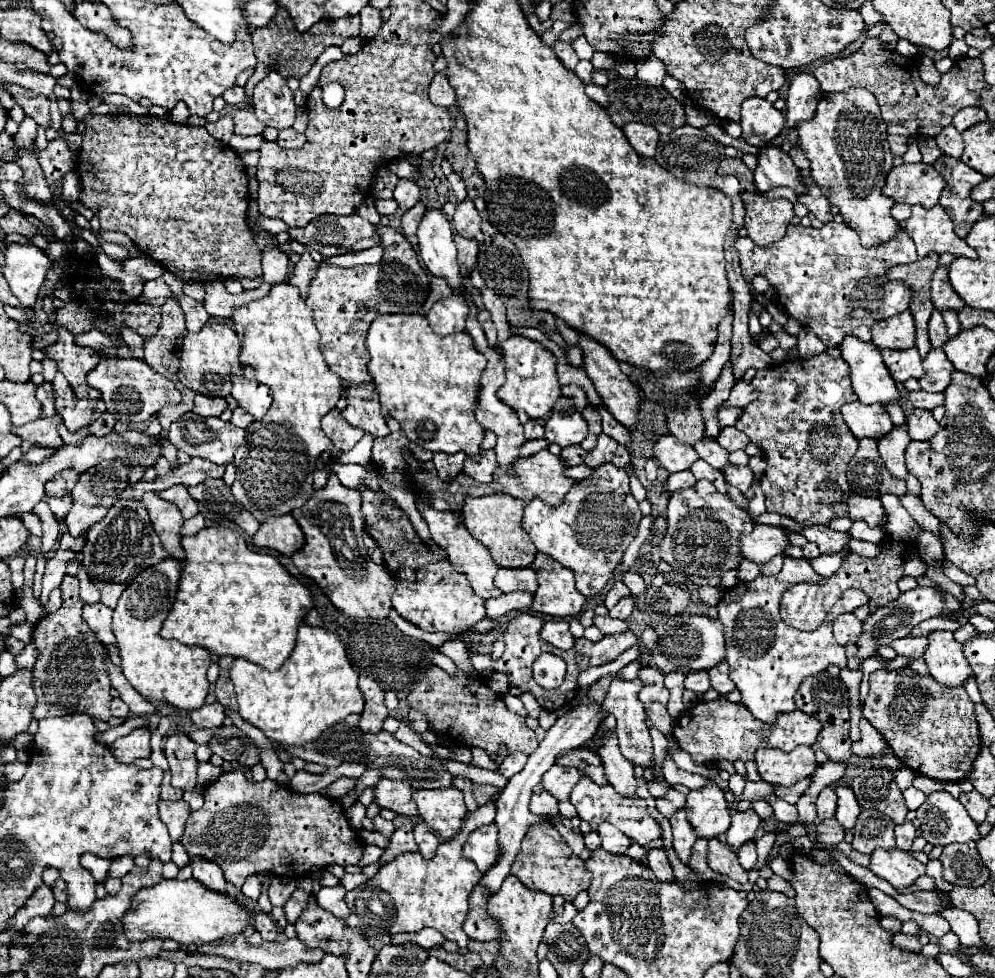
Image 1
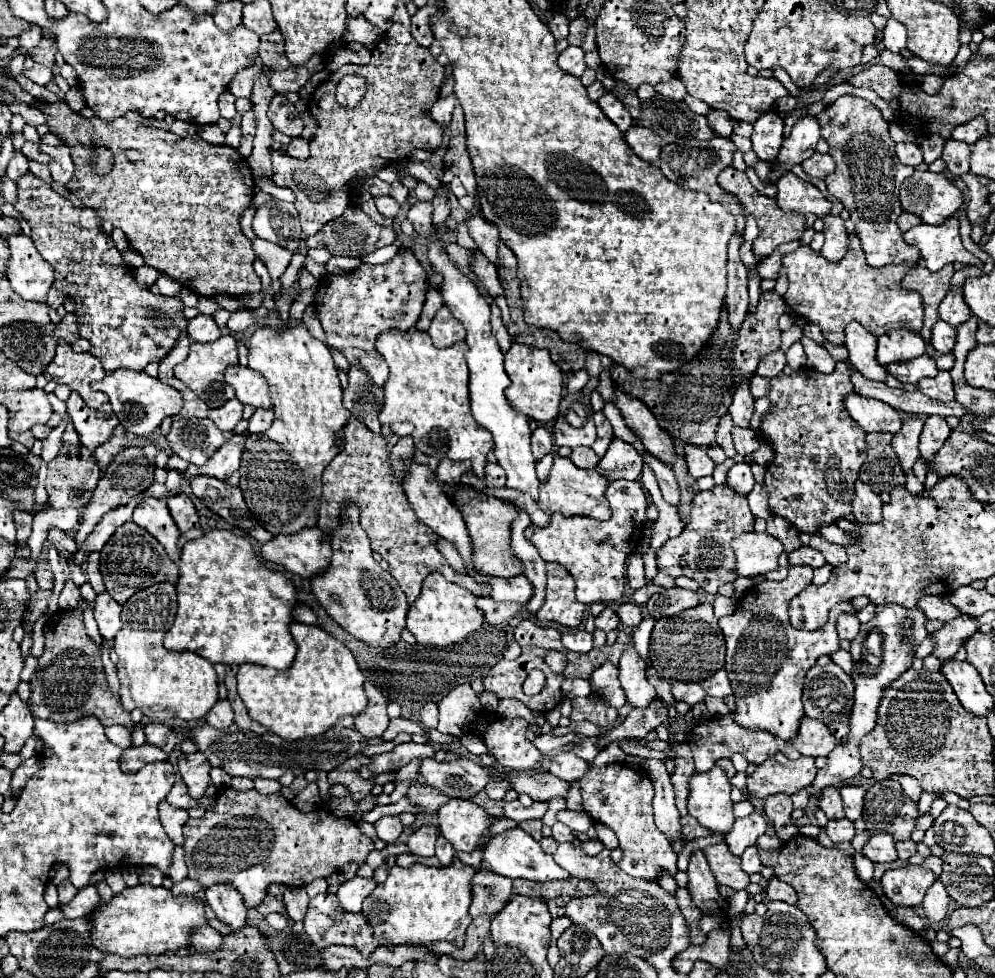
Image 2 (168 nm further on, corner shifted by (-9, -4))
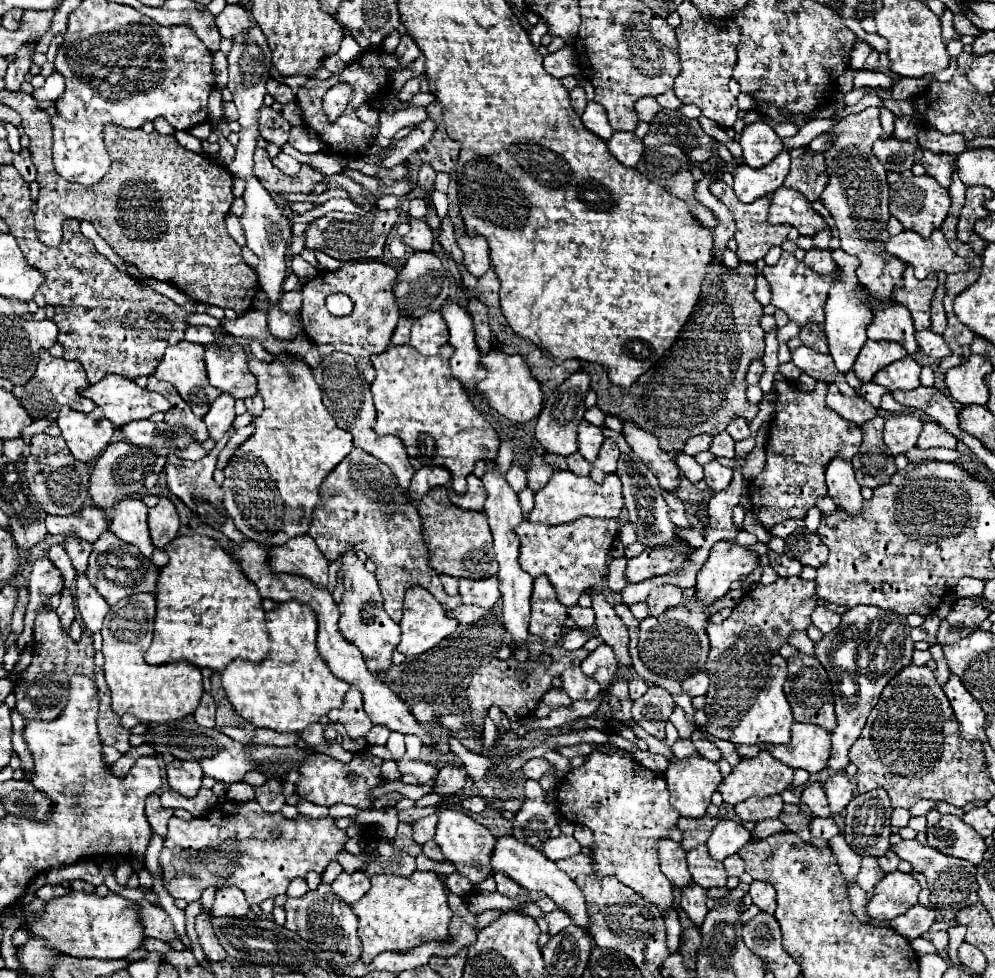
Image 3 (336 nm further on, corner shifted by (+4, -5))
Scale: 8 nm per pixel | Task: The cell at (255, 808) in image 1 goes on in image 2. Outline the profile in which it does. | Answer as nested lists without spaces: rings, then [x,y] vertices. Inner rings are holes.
[[[225,787],[219,791],[219,795],[215,797],[215,809],[207,809],[201,819],[189,819],[185,823],[183,835],[189,877],[197,879],[203,887],[211,887],[213,883],[233,883],[243,895],[247,907],[257,907],[267,895],[267,887],[271,883],[305,887],[313,879],[329,877],[349,863],[365,865],[367,855],[375,849],[373,841],[359,831],[357,823],[351,817],[335,817],[327,807],[303,813],[281,793],[261,795],[255,789],[237,791],[233,787]]]

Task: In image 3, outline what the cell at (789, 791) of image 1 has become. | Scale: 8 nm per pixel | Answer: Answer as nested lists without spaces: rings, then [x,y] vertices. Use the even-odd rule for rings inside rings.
[[[778,794],[774,796],[766,796],[766,798],[748,798],[740,804],[734,806],[736,816],[740,816],[740,820],[752,820],[752,822],[760,822],[766,818],[778,818],[778,814],[782,812],[782,798]]]

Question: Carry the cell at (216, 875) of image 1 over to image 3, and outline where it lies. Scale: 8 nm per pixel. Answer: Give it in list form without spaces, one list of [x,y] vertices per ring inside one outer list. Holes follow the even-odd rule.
[[[202,912],[196,916],[198,942],[210,962],[222,962],[226,958],[226,952],[224,952],[224,948],[220,948],[220,942],[216,940],[216,936],[212,936],[212,926],[208,924],[208,920],[212,920],[210,912]]]

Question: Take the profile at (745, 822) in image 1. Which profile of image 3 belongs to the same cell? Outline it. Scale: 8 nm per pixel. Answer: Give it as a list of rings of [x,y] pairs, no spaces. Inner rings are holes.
[[[720,820],[714,826],[710,838],[706,840],[706,846],[714,860],[724,860],[736,854],[748,840],[750,840],[750,832],[740,822]]]

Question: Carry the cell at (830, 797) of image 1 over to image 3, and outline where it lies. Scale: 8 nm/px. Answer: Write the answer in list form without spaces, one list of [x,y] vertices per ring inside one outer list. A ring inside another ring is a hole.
[[[814,782],[814,784],[808,784],[802,792],[802,802],[812,810],[814,816],[830,816],[830,808],[828,808],[828,800],[826,800],[826,794],[824,794],[824,788],[820,782]]]

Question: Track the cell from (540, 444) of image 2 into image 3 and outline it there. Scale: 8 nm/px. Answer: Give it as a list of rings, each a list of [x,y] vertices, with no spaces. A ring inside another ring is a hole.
[[[514,464],[514,466],[508,470],[506,478],[508,478],[508,484],[512,486],[514,492],[522,492],[522,490],[526,488],[526,472],[524,472],[522,466],[516,466],[516,464]]]

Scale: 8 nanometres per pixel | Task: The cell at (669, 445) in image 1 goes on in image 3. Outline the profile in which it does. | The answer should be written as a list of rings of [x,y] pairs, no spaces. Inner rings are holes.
[[[680,452],[680,454],[676,456],[676,464],[678,464],[678,468],[682,470],[682,474],[684,474],[692,484],[696,484],[696,482],[702,480],[702,466],[700,466],[692,456]]]

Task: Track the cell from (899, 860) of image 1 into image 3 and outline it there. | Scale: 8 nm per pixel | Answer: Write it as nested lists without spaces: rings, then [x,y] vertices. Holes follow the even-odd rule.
[[[892,872],[888,876],[884,876],[880,880],[880,884],[876,884],[874,896],[868,900],[868,914],[874,920],[892,920],[900,914],[904,914],[908,908],[918,904],[918,894],[920,894],[920,884],[912,874],[902,874],[902,872]]]

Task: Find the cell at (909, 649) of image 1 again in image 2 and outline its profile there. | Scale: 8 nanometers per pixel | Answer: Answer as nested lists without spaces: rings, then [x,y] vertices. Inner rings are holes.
[[[957,617],[949,623],[945,623],[939,631],[935,631],[933,637],[933,655],[941,663],[945,663],[949,657],[953,657],[959,649],[959,645],[969,639],[979,629],[979,623],[975,617]]]

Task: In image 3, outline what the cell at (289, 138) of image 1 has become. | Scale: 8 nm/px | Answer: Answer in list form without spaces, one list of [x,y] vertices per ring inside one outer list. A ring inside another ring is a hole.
[[[280,152],[280,154],[272,160],[272,164],[274,164],[278,170],[282,170],[286,176],[294,176],[294,174],[300,170],[300,162],[294,160],[292,156],[284,154],[284,152]]]

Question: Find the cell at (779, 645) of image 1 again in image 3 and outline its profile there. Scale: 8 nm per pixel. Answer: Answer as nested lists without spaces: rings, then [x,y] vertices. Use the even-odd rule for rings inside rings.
[[[800,576],[778,578],[774,584],[758,584],[746,592],[742,602],[732,610],[730,618],[722,624],[708,624],[706,634],[710,638],[710,652],[704,664],[704,672],[710,676],[710,688],[706,692],[704,712],[708,722],[704,730],[714,738],[728,740],[732,744],[790,744],[790,726],[794,722],[790,704],[784,696],[784,680],[788,674],[786,660],[780,656],[780,646],[788,642],[794,630],[806,630],[810,626],[810,614],[818,606],[816,582],[802,580]]]

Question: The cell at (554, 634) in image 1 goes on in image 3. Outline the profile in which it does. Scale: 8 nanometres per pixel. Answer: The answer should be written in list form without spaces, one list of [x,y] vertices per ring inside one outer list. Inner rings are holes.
[[[572,628],[572,630],[568,630],[566,636],[562,638],[562,648],[566,648],[566,650],[578,650],[578,648],[582,648],[590,638],[592,638],[592,632],[590,632],[590,630]]]

